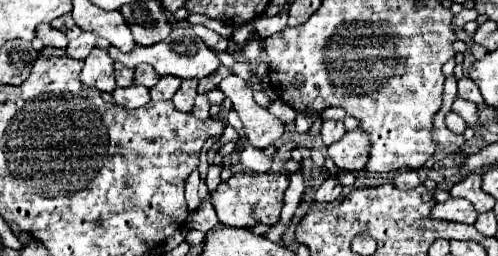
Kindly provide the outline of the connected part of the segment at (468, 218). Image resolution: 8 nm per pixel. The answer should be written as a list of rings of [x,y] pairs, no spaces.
[[[450,198],[442,204],[436,204],[432,210],[434,218],[440,220],[450,220],[450,222],[466,222],[466,224],[474,224],[478,212],[474,210],[474,206],[468,200],[462,198]]]

